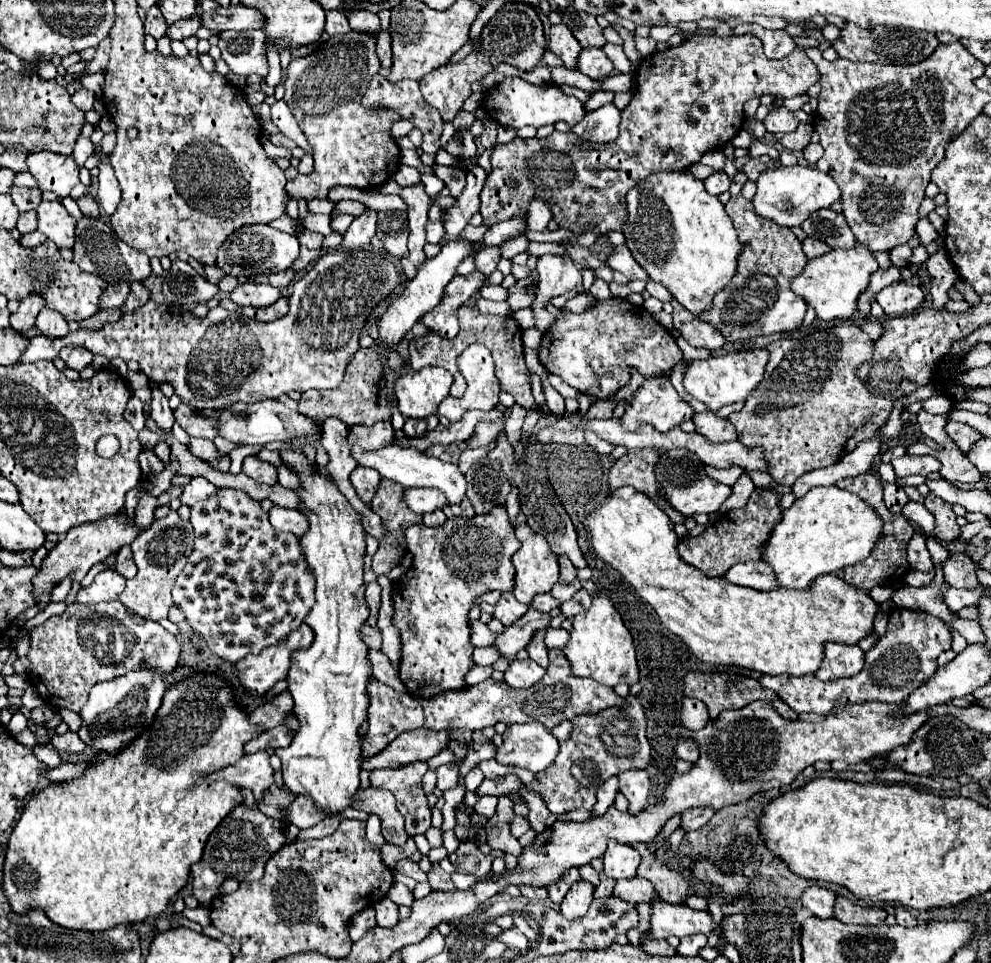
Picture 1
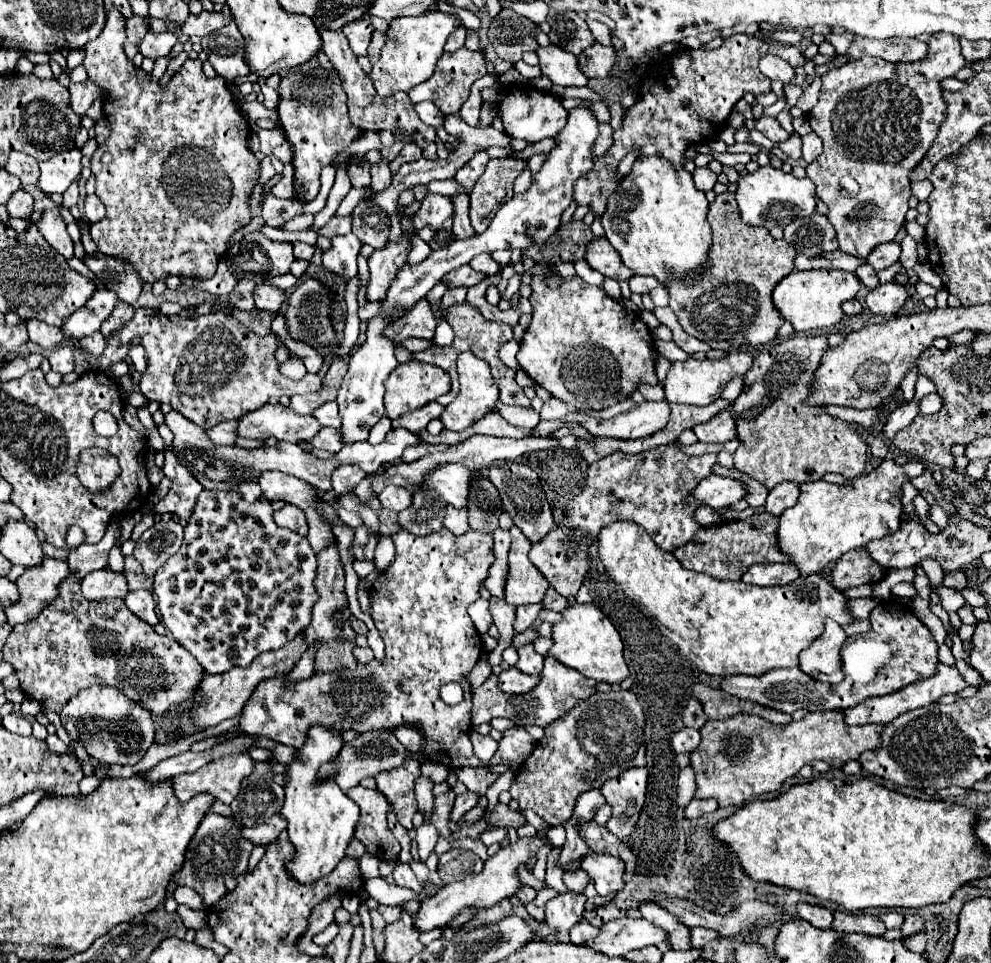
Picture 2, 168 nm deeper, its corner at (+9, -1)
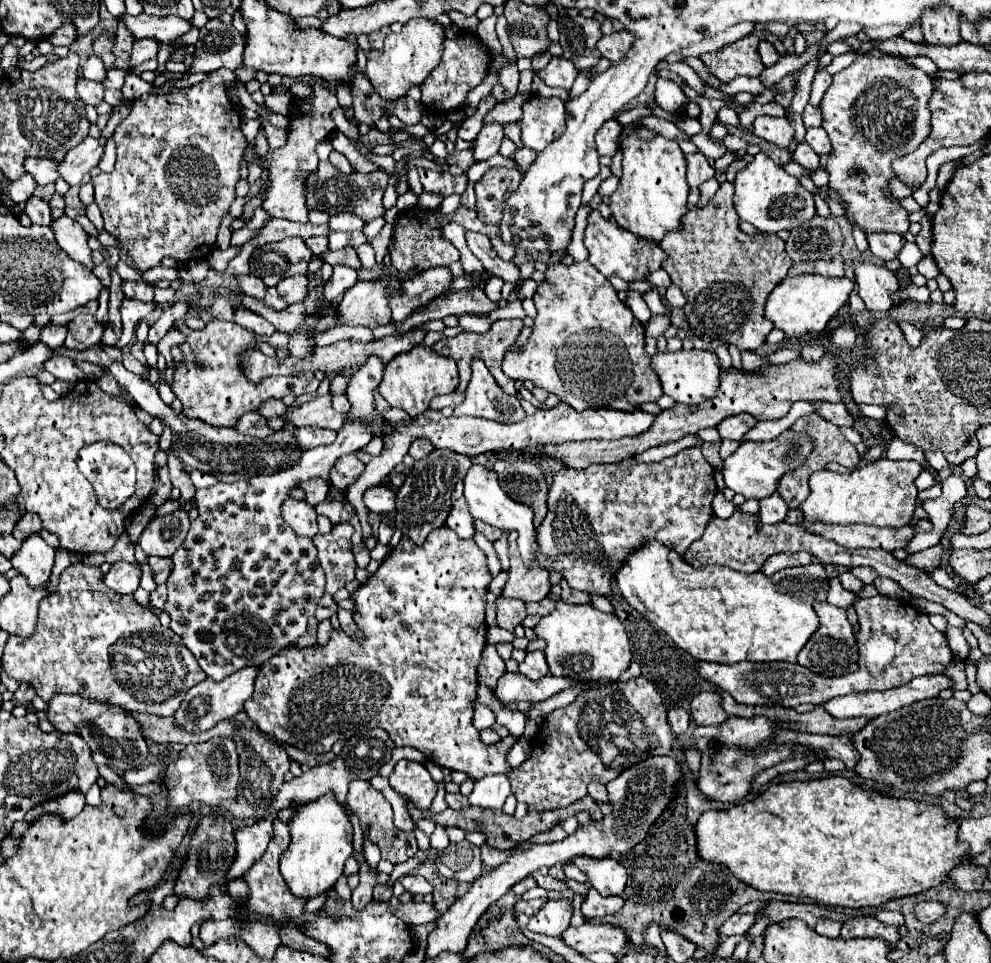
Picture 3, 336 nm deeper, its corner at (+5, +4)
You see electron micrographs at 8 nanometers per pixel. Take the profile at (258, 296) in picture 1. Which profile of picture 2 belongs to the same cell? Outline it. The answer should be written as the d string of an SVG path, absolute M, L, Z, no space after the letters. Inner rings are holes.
M259 284L253 296L255 296L255 306L267 312L279 312L285 302L285 290L269 284Z

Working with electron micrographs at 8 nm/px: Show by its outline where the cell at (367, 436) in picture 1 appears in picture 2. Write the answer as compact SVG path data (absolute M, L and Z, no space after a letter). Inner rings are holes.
M323 428L309 444L311 444L313 448L317 448L317 450L329 450L329 452L333 452L333 454L343 448L341 434L339 434L339 430L335 430L335 428Z

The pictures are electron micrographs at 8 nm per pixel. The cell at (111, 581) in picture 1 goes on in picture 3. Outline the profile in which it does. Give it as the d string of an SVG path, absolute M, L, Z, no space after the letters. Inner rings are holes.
M119 561L109 569L107 575L103 575L103 583L117 593L135 593L139 587L139 577L141 569L137 563Z

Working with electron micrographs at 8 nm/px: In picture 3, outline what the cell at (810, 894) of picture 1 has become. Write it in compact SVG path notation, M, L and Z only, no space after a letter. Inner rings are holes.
M821 917L815 925L815 931L825 935L825 937L837 937L839 931L841 931L841 921L835 921L835 919L827 919L827 917Z

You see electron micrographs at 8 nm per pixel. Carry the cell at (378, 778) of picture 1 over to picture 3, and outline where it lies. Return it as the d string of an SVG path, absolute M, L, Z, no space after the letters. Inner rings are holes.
M401 759L395 765L393 773L389 775L389 783L395 791L405 795L409 801L413 801L415 807L421 811L429 809L437 793L437 783L431 779L425 765L407 759Z

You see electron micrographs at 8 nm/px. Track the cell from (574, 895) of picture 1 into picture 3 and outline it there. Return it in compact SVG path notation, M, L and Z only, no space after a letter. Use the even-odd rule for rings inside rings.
M557 899L557 901L547 901L537 915L531 917L529 929L535 933L543 935L555 935L561 937L561 933L569 927L569 919L573 915L573 905L571 899Z

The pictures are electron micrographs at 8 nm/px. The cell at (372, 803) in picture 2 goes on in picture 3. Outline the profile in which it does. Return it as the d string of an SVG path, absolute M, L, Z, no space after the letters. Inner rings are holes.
M355 779L355 781L349 783L347 805L349 805L349 809L359 817L363 835L365 835L367 839L371 839L373 843L379 845L383 859L387 859L387 861L391 861L391 863L403 863L403 861L407 861L409 857L413 857L413 855L417 853L415 835L413 835L413 833L403 833L403 831L399 831L399 829L393 825L393 819L391 819L393 813L391 813L389 801L387 801L369 781Z

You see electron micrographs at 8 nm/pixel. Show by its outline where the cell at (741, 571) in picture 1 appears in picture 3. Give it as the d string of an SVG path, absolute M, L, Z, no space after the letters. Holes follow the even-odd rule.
M777 553L765 561L761 567L763 575L773 575L775 571L787 569L787 567L799 567L799 565L809 565L813 561L811 553Z

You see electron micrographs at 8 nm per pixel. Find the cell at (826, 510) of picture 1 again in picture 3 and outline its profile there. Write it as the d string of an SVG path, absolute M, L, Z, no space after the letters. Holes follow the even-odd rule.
M877 459L857 467L847 475L839 475L835 471L817 471L809 477L809 497L801 503L799 511L803 513L803 525L809 523L825 523L825 525L875 525L899 529L901 525L909 525L915 513L915 477L923 471L923 467L915 461L891 461Z

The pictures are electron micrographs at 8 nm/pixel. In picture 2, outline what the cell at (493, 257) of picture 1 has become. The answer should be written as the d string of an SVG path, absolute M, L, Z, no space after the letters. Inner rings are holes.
M465 264L465 266L459 266L457 270L451 270L445 278L441 278L441 282L443 282L449 290L453 290L453 288L459 288L459 286L471 288L471 286L479 284L483 278L485 278L485 274L475 272L469 264Z

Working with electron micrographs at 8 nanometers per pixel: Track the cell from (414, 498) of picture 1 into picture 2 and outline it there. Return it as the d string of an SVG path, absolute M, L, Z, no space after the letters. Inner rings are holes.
M387 486L377 498L379 498L383 508L393 510L393 512L405 510L411 502L411 494L405 488L399 488L399 486Z

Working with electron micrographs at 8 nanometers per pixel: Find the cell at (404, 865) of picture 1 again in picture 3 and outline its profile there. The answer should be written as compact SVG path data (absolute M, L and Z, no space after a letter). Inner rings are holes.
M405 875L405 877L401 877L399 881L401 881L401 885L403 885L407 891L411 891L411 893L427 895L427 893L433 891L433 887L431 887L421 875Z

